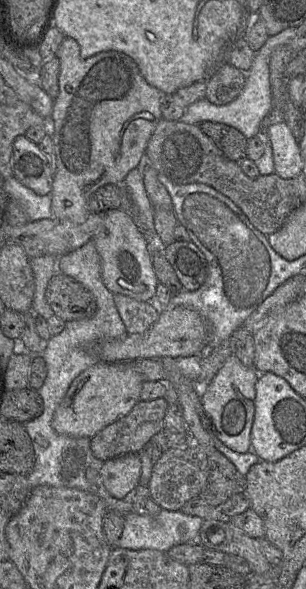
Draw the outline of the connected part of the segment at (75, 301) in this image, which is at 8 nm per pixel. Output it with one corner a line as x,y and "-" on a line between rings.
61,272
49,280
45,298
54,315
65,322
89,319
97,311
93,295
81,283

